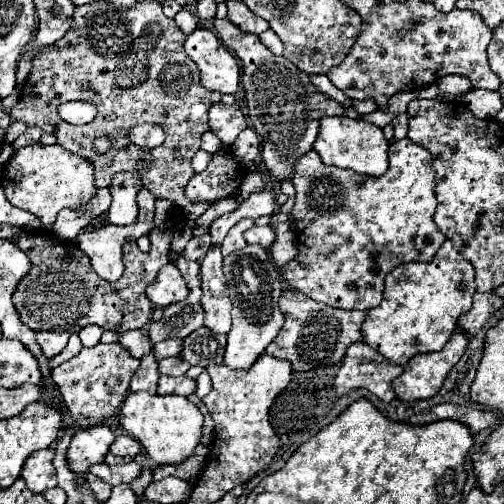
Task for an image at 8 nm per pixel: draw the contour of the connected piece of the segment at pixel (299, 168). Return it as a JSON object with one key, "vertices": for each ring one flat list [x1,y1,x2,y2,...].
{"vertices":[[409,138,389,144,389,170,379,178,359,176,353,170,325,166,315,150,309,150,295,164,293,186,295,206,293,220,297,228,297,256,281,268,287,284,305,296,333,308,345,310,371,310,381,302,383,280,401,262,429,262,439,250,445,236,433,222,437,208,431,168,431,154,413,144]]}

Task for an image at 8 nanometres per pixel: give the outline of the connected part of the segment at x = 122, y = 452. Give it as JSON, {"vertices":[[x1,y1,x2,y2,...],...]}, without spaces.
{"vertices":[[117,436,109,450,115,456,131,456,133,458,133,456,137,456,141,452,141,444,131,436]]}

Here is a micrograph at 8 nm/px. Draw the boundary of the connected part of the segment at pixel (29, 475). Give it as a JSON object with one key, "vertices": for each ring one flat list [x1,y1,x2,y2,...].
{"vertices":[[53,448,37,450,25,460,21,478,27,482,27,488,33,494,43,494,45,490,57,486,57,476,51,460,53,460]]}

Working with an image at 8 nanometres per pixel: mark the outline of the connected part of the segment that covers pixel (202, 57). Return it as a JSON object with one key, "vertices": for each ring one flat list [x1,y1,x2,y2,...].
{"vertices":[[197,28,189,34,185,40,185,52,197,64,201,84,207,90,217,90,221,94,237,92,239,62,211,30]]}

